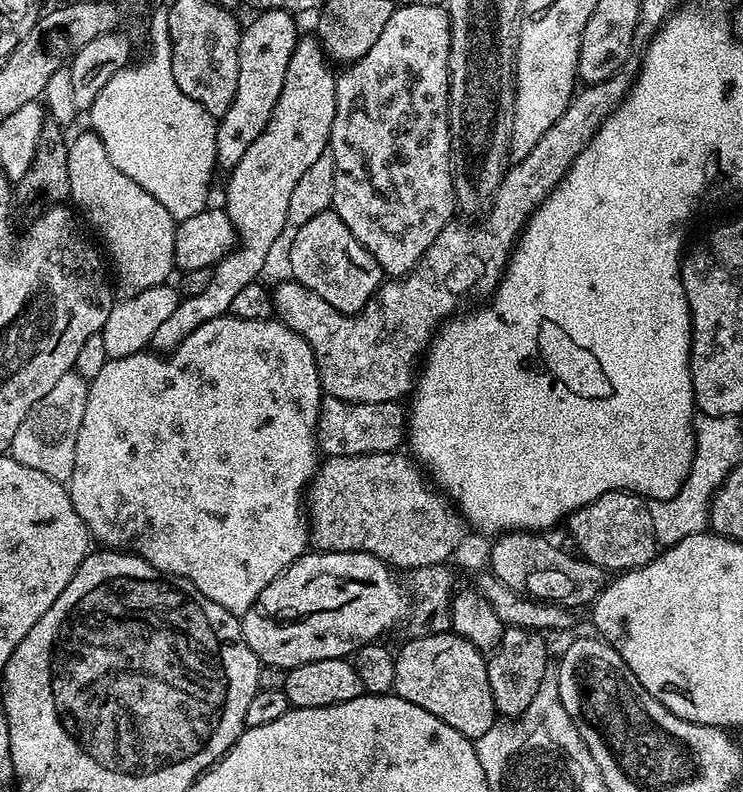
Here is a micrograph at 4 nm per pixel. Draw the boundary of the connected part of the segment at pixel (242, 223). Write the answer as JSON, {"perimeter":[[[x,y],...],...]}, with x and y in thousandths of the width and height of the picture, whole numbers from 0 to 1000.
{"perimeter":[[[400,49],[396,68],[390,68],[390,83],[385,88],[385,104],[380,104],[380,119],[374,119],[374,134],[358,154],[358,164],[347,169],[336,189],[326,194],[326,205],[306,218],[307,234],[301,237],[299,261],[315,285],[320,307],[306,323],[289,333],[283,357],[272,371],[248,374],[242,385],[213,410],[203,438],[211,446],[225,447],[238,439],[272,407],[283,407],[311,395],[312,383],[320,370],[351,352],[350,342],[371,308],[371,302],[389,287],[388,266],[396,235],[401,235],[406,220],[417,208],[443,191],[441,176],[450,159],[452,138],[452,98],[448,82],[429,49]]]}

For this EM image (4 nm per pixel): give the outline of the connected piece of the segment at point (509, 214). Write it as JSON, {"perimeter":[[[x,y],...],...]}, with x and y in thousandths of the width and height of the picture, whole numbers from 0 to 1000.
{"perimeter":[[[793,106],[782,110],[779,115],[771,120],[769,129],[762,134],[756,149],[751,149],[751,154],[746,154],[746,159],[740,159],[740,164],[735,164],[735,169],[729,169],[729,174],[724,174],[724,184],[719,184],[719,189],[713,189],[713,194],[708,194],[708,199],[693,203],[693,206],[685,211],[684,216],[678,218],[678,229],[670,235],[668,247],[662,251],[661,265],[658,265],[645,280],[626,280],[623,277],[610,275],[598,287],[595,295],[590,295],[590,301],[584,301],[579,316],[573,316],[568,321],[568,326],[564,333],[560,335],[560,340],[550,343],[549,347],[542,351],[518,352],[515,357],[513,357],[511,365],[501,372],[499,381],[493,385],[486,394],[470,396],[450,391],[450,386],[444,386],[444,381],[439,381],[439,376],[428,376],[428,371],[423,371],[423,366],[406,361],[402,356],[392,351],[384,351],[373,364],[369,364],[366,369],[366,388],[369,390],[370,403],[384,409],[390,417],[400,419],[406,427],[412,427],[412,432],[417,437],[417,442],[425,453],[432,491],[435,491],[440,499],[448,500],[450,503],[460,503],[472,510],[526,510],[529,508],[542,506],[542,500],[545,499],[545,504],[545,501],[556,494],[557,476],[561,473],[563,461],[567,458],[568,451],[575,446],[576,436],[581,433],[581,426],[587,423],[592,410],[618,390],[614,388],[616,388],[635,367],[647,369],[651,376],[661,375],[662,370],[668,366],[668,360],[673,356],[674,348],[678,346],[678,340],[684,337],[684,324],[688,323],[689,314],[693,313],[696,303],[700,302],[700,295],[704,293],[707,283],[709,283],[713,274],[716,274],[716,266],[720,265],[747,237],[754,236],[754,226],[764,218],[764,211],[773,205],[773,199],[794,181],[797,170],[806,164],[812,152],[829,138],[830,128],[828,125],[822,126],[818,121],[813,121],[813,114],[816,114],[813,106]]]}

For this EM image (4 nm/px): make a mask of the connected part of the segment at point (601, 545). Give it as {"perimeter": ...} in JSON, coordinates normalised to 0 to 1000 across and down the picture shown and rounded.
{"perimeter":[[[817,621],[805,628],[799,634],[783,639],[777,646],[771,646],[763,653],[762,663],[770,670],[770,677],[775,681],[779,701],[787,707],[799,710],[805,716],[817,720],[824,725],[847,721],[852,717],[863,717],[876,712],[886,701],[883,692],[883,665],[886,658],[879,643],[871,641],[868,628],[859,626],[853,621]]]}

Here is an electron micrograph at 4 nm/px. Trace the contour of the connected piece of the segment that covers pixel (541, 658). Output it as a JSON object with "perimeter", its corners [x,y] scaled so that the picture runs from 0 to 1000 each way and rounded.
{"perimeter":[[[680,792],[676,811],[668,822],[655,830],[659,876],[665,876],[665,891],[678,907],[693,907],[704,902],[708,891],[719,886],[719,876],[739,852],[738,813],[731,802],[711,793]]]}

